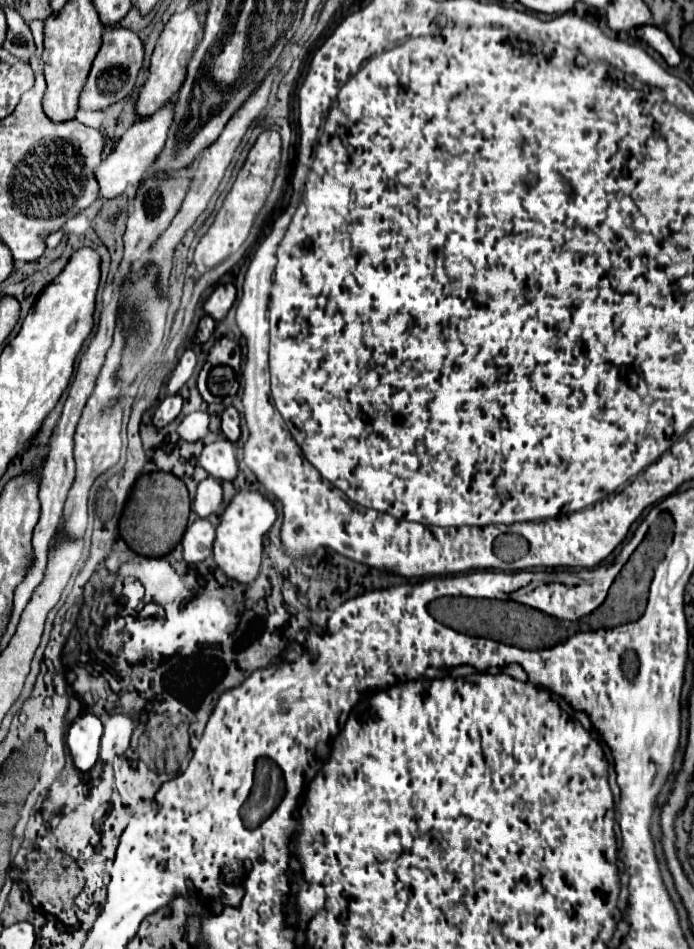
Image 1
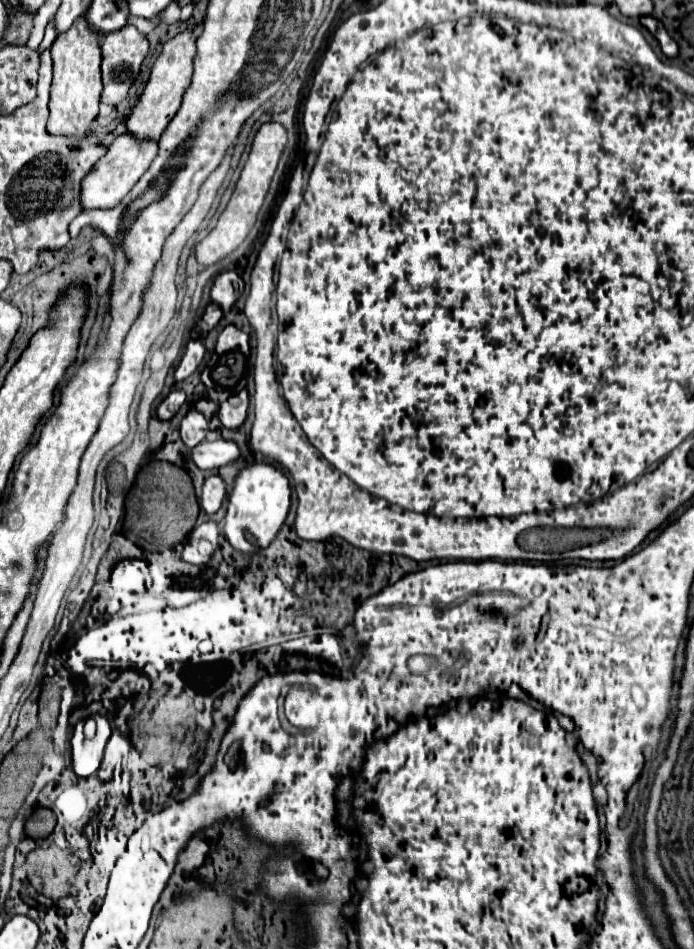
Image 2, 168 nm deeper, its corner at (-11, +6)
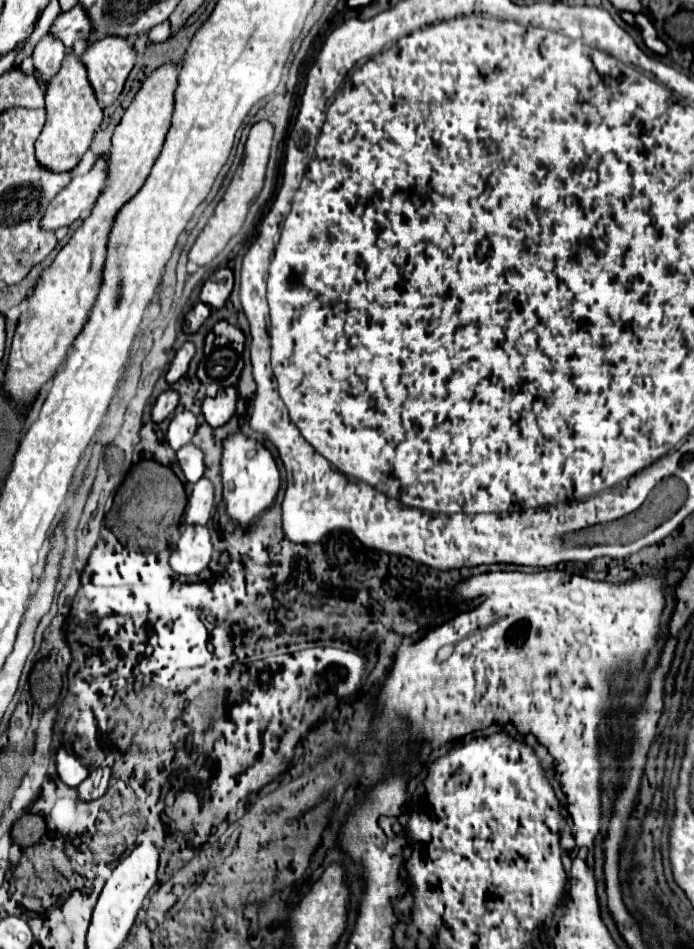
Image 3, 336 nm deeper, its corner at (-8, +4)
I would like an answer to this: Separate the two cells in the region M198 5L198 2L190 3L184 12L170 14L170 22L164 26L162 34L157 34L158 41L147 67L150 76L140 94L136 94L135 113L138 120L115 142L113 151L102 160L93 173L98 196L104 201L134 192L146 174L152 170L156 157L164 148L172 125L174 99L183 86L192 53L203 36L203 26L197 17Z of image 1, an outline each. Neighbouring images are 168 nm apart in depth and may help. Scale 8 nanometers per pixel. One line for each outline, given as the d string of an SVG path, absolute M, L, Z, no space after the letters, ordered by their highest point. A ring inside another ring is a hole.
M198 2L190 3L184 12L170 14L170 22L164 26L162 34L157 34L158 41L147 67L150 76L140 94L136 94L135 113L138 119L150 118L156 111L165 108L169 103L174 103L180 87L183 86L192 53L203 36L203 26L197 17L198 5Z
M169 103L150 118L136 120L133 126L122 134L122 138L115 142L113 151L102 160L93 173L99 198L104 201L111 200L137 189L146 174L152 170L156 157L164 148L170 125L172 125L173 109L174 103Z

